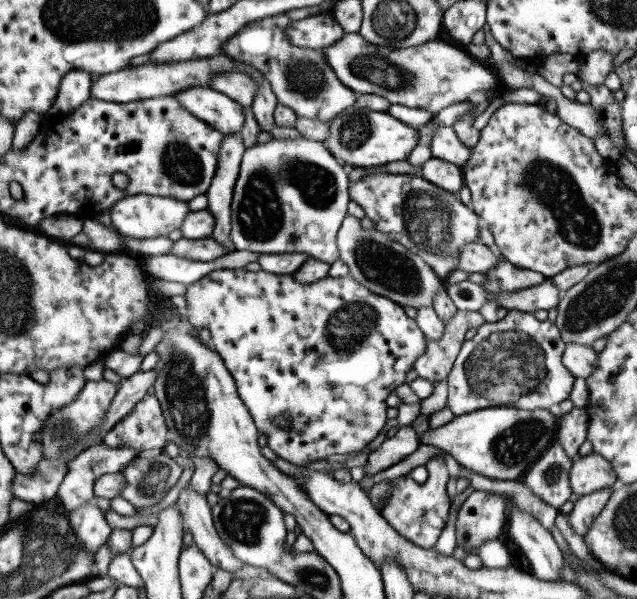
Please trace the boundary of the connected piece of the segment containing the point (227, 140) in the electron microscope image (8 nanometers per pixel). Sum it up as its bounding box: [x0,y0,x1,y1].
[204,132,245,253]

